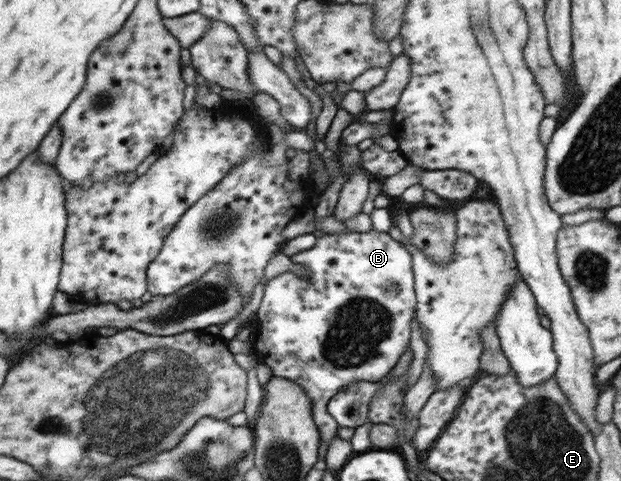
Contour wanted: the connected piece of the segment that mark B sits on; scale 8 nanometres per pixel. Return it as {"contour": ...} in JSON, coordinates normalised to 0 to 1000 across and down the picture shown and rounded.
{"contour":[[[601,474],[588,484],[562,482],[549,484],[549,489],[525,486],[519,493],[510,493],[509,507],[502,516],[485,522],[485,526],[475,526],[475,530],[469,530],[467,538],[475,553],[477,549],[491,553],[498,561],[499,576],[496,580],[485,578],[469,563],[459,563],[454,572],[436,580],[436,584],[424,593],[419,611],[422,626],[404,678],[406,726],[414,740],[414,751],[432,759],[436,765],[440,782],[469,788],[469,792],[475,792],[477,800],[481,800],[490,811],[493,825],[504,840],[501,844],[501,859],[504,859],[504,875],[507,875],[507,884],[512,888],[515,915],[523,917],[530,925],[533,923],[533,915],[543,906],[544,881],[527,854],[528,836],[543,817],[554,813],[564,796],[572,796],[572,792],[609,794],[610,788],[622,784],[630,767],[639,759],[643,742],[660,721],[662,665],[665,665],[670,651],[663,536],[644,503],[630,495],[625,484],[617,484],[617,480],[607,480]]]}

